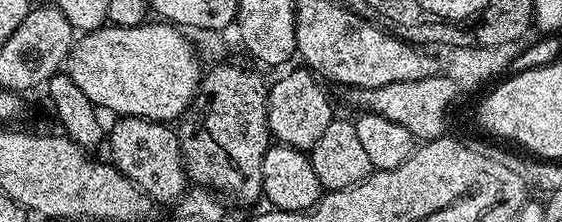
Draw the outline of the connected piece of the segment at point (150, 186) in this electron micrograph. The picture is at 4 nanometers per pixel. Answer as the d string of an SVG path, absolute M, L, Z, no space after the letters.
M120 116L113 122L107 135L112 164L150 196L152 202L169 205L181 199L189 180L183 169L183 158L180 157L178 132L168 124L153 122L151 119Z

